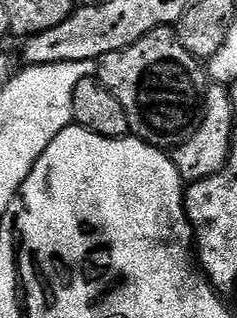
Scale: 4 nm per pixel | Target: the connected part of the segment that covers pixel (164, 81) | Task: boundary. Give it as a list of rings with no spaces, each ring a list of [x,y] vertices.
[[[169,27],[150,31],[144,37],[140,37],[140,41],[124,49],[116,49],[116,53],[108,53],[96,63],[96,78],[110,90],[112,97],[116,97],[116,101],[120,101],[130,126],[130,135],[135,139],[143,139],[148,145],[163,149],[177,147],[180,139],[174,134],[182,130],[185,132],[199,118],[204,94],[202,75],[204,79],[203,64],[195,59],[192,53],[188,53],[184,45],[180,45],[177,34]]]

